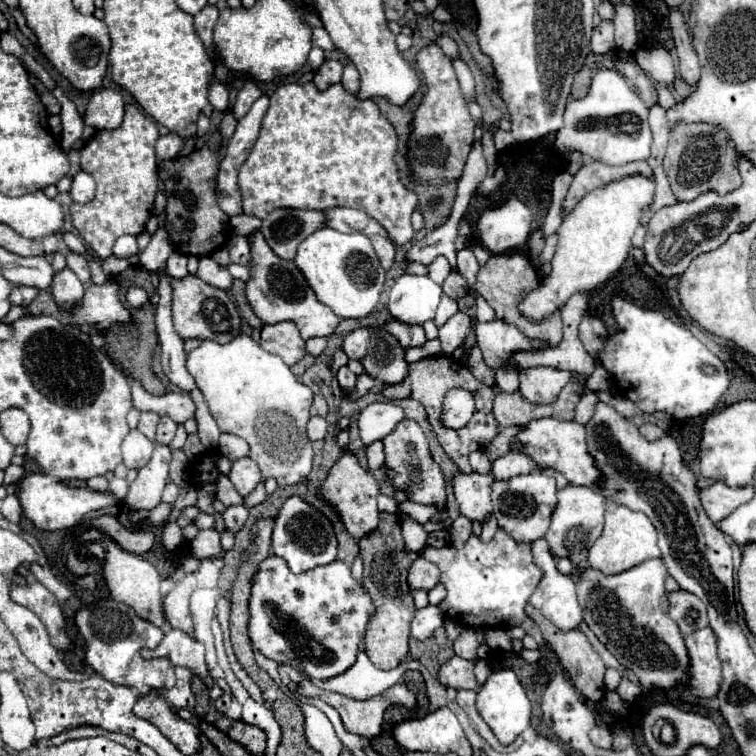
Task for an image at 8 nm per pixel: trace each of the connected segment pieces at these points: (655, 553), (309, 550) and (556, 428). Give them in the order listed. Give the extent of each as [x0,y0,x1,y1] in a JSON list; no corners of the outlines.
[[589,505,661,575],[273,497,337,573],[511,419,599,487]]

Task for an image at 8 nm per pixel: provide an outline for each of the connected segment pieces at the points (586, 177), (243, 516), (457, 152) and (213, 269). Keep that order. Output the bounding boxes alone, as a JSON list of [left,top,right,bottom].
[[565,161,651,215],[223,505,249,533],[409,45,475,185],[197,257,233,291]]

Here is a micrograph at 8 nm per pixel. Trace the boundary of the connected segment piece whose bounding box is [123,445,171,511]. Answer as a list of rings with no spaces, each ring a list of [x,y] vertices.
[[[157,445],[151,461],[145,465],[145,477],[139,475],[131,485],[125,497],[125,505],[129,509],[145,509],[151,511],[161,503],[161,495],[167,483],[171,463],[171,449],[167,445]]]

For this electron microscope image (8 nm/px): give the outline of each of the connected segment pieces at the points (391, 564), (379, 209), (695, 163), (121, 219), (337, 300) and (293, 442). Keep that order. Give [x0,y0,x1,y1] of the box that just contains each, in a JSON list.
[[359,513,419,671],[237,81,417,245],[665,123,741,201],[69,105,159,259],[295,227,385,319],[187,335,313,487]]

